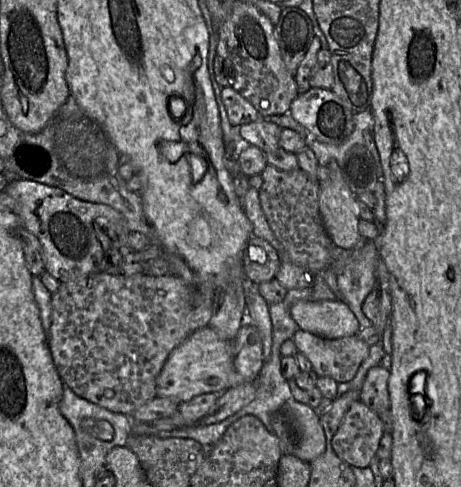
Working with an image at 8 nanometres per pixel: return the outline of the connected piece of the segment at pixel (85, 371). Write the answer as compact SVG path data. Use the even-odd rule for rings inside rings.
M95 273L75 282L60 282L59 288L51 294L52 321L48 345L53 363L65 387L77 396L115 413L131 416L139 407L157 397L156 379L170 353L190 334L187 316L195 307L195 289L176 275L151 276L145 273L130 276Z

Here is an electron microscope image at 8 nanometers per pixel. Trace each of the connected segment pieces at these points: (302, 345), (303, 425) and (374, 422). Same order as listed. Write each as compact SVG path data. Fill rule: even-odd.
M298 329L292 339L297 350L311 362L312 370L314 370L318 377L330 377L337 383L351 381L362 362L369 355L370 346L357 335L338 339L326 339L308 331Z
M289 399L281 410L287 412L295 432L293 455L310 463L326 448L326 438L320 415L307 404Z
M360 400L354 401L332 438L332 448L350 466L366 468L376 455L383 433L379 415Z

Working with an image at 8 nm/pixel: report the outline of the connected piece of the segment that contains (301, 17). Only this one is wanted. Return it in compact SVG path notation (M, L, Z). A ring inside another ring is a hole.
M299 7L282 8L275 38L285 66L294 77L314 37L312 22L304 11Z

